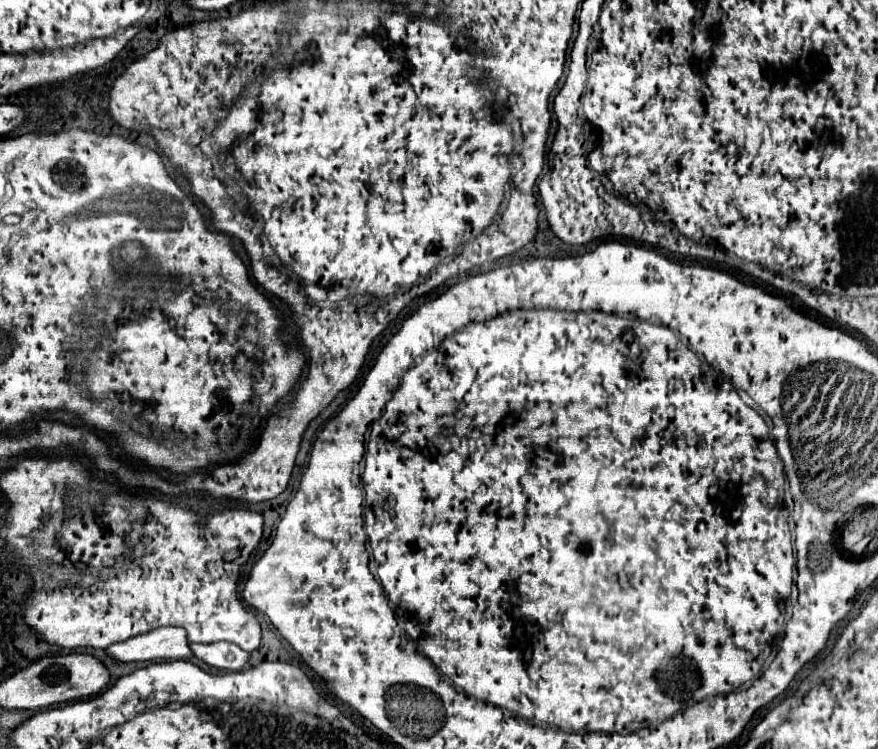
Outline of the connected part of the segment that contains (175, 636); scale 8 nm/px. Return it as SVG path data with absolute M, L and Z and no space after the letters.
M161 627L145 635L137 635L125 643L107 647L107 655L115 661L173 661L191 659L193 653L181 627Z

